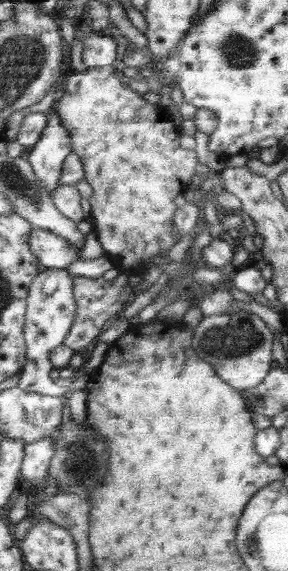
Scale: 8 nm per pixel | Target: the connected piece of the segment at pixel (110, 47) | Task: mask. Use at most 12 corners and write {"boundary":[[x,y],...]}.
{"boundary":[[102,31],[84,39],[84,60],[90,68],[111,66],[118,45]]}

